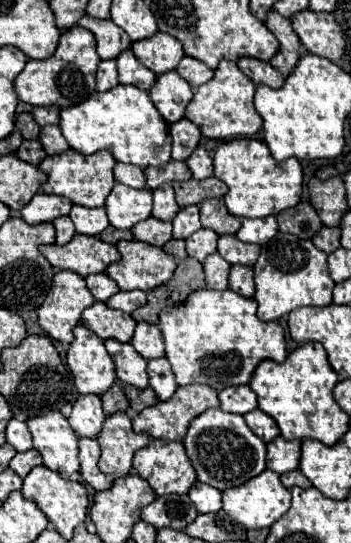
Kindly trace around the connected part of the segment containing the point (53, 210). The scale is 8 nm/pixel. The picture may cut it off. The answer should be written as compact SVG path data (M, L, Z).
M38 192L20 212L20 216L28 224L40 224L40 222L52 222L58 216L66 216L72 208L72 202L66 200L64 196L56 194L44 194Z

